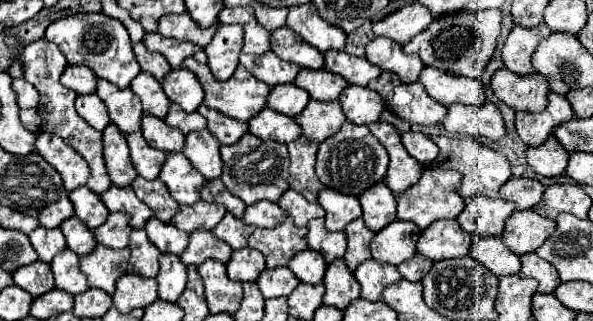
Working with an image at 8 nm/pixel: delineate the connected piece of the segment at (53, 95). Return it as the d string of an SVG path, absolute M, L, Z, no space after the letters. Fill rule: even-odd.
M41 38L41 40L35 40L35 42L31 42L31 44L27 44L23 48L21 66L23 66L23 78L27 82L31 82L37 88L37 92L39 92L39 108L37 108L37 112L41 116L41 130L61 136L71 148L75 148L87 160L87 164L91 168L91 176L87 180L87 186L95 194L103 194L111 186L111 180L107 176L107 168L105 168L105 160L103 160L101 132L93 130L93 126L83 122L83 118L75 110L77 94L73 94L71 90L63 88L61 82L59 82L61 70L65 70L65 66L67 66L65 56L61 54L61 50L53 42Z

